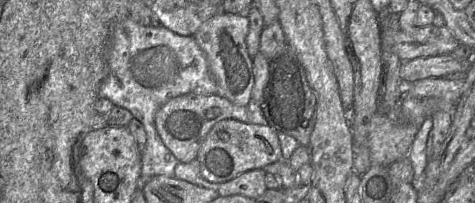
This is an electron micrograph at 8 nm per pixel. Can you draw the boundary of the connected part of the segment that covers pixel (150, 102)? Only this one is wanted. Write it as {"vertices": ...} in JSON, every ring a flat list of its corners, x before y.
{"vertices":[[128,16,113,27,106,60,108,74,100,87,99,97,127,109,143,124,146,131,146,146,141,153,142,182,154,176,174,177,179,161,158,134,155,115,164,104,176,97,185,94,219,93,205,53,194,36,181,36,162,25,142,26]]}

